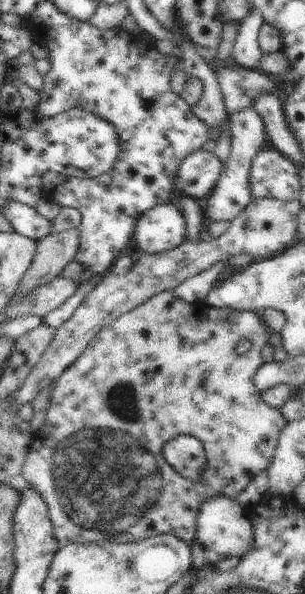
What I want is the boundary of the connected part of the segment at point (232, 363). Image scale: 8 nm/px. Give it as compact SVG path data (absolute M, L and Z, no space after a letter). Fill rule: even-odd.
M171 290L157 293L128 313L113 319L93 337L93 341L87 345L81 356L68 369L65 369L65 372L61 373L59 379L55 381L55 387L51 391L51 403L49 403L49 409L46 412L45 425L34 435L21 471L27 485L31 485L37 491L37 495L45 501L54 537L57 539L60 548L69 543L87 544L106 540L125 544L167 533L175 535L189 545L193 545L195 533L197 533L197 513L199 513L200 505L217 495L225 495L229 499L236 500L255 477L261 475L271 466L279 435L287 422L280 409L265 403L260 392L253 385L253 375L264 364L261 350L267 344L269 334L270 330L265 325L261 315L255 314L253 311L213 308L204 302L188 304L177 299ZM241 339L249 340L252 345L247 353L237 355L235 345ZM180 436L195 437L203 445L207 463L205 463L205 472L201 475L200 481L193 481L193 479L186 479L183 475L179 475L163 458L162 448L169 441Z

